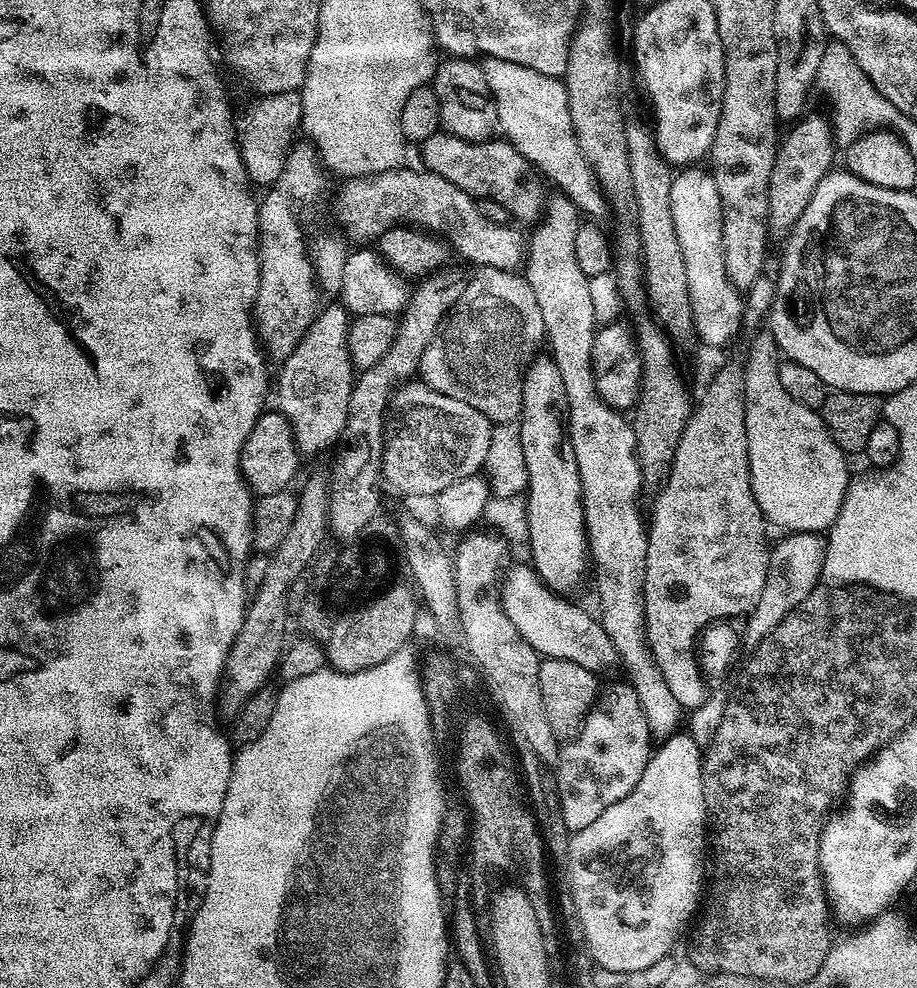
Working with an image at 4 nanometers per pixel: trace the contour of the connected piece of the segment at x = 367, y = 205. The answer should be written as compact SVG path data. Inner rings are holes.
M408 167L391 168L373 176L354 176L341 183L344 185L336 192L332 212L336 215L335 227L349 241L357 240L357 245L364 246L369 243L367 240L379 241L380 236L392 228L415 226L436 238L443 238L451 251L453 248L474 266L509 270L521 267L526 256L526 240L523 235L520 237L519 227L490 222L476 197L466 194L466 190L458 190L454 182L446 182L446 178L438 178L433 172L415 172Z

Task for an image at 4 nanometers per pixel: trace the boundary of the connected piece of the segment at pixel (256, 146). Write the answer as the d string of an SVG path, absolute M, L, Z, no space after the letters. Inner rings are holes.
M299 91L283 92L273 96L263 96L258 102L249 112L246 120L239 123L238 143L249 181L256 186L259 184L267 186L273 184L282 174L288 152L301 131L302 98Z

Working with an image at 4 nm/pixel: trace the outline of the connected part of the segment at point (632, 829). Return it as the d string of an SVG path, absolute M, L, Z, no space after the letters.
M677 734L669 737L667 740L663 741L653 751L652 755L648 758L648 765L646 770L642 770L642 778L638 778L638 786L634 786L634 790L630 794L626 794L626 798L622 798L618 802L614 802L614 806L610 806L603 812L603 814L597 818L595 822L590 822L590 826L586 826L586 830L578 830L577 832L571 833L570 839L566 844L566 852L570 857L572 857L572 877L574 877L574 899L580 903L580 915L582 917L582 923L588 927L588 936L594 942L594 950L596 951L596 956L602 957L602 962L600 966L605 967L606 970L610 971L634 971L634 970L644 970L646 967L653 966L654 963L658 962L663 956L671 953L676 944L676 939L680 936L680 931L684 927L691 925L693 923L694 917L697 915L698 909L702 904L702 884L700 888L700 871L704 868L704 860L706 864L706 821L708 818L708 811L704 805L704 791L702 790L702 774L704 773L702 767L702 748L701 745L694 742L694 738L690 734Z

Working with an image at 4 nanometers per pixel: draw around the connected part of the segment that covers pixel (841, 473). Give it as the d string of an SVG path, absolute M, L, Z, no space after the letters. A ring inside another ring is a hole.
M760 336L748 348L744 369L744 409L748 465L754 498L765 521L785 533L827 533L842 510L850 471L849 457L834 442L817 409L794 402L778 378L782 360L775 339Z

